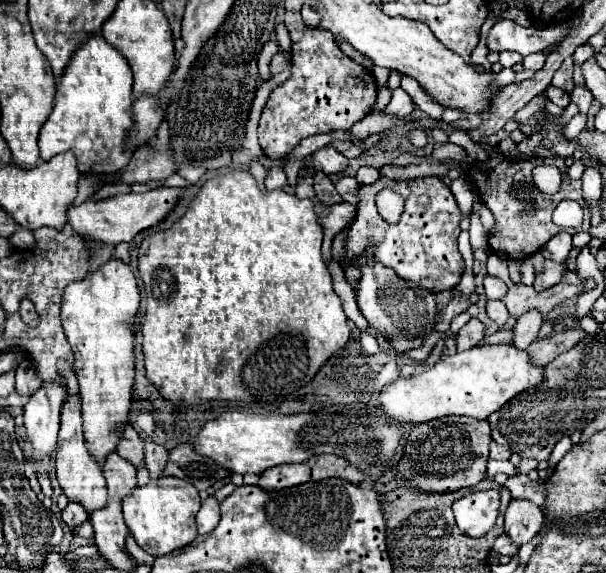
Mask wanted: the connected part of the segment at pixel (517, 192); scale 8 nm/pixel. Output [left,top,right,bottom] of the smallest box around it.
[470,157,590,259]

